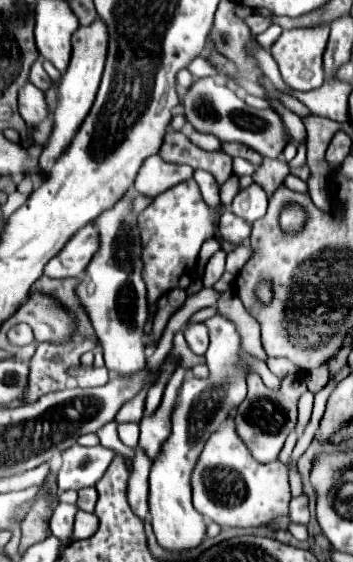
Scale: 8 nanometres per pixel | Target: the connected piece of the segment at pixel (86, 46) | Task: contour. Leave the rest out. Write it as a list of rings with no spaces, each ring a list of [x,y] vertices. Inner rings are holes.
[[[97,17],[91,25],[87,25],[87,27],[81,25],[75,31],[73,57],[71,57],[67,73],[61,77],[59,107],[53,111],[53,131],[51,131],[49,141],[47,141],[47,145],[45,145],[43,153],[41,153],[41,159],[39,159],[39,167],[41,167],[43,173],[47,173],[51,169],[55,159],[65,151],[65,147],[75,137],[79,125],[87,117],[87,113],[89,113],[89,109],[91,109],[91,105],[95,101],[95,93],[99,89],[105,57],[107,57],[107,25],[103,25],[103,21],[99,21],[99,17]]]

